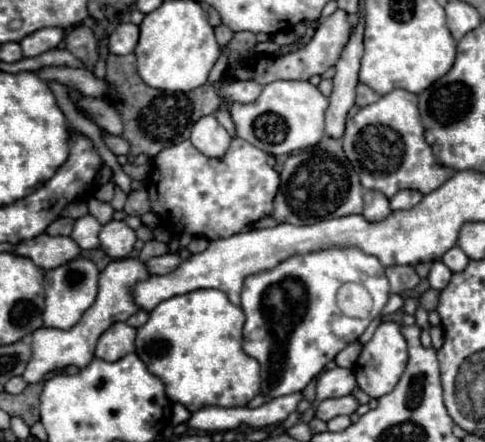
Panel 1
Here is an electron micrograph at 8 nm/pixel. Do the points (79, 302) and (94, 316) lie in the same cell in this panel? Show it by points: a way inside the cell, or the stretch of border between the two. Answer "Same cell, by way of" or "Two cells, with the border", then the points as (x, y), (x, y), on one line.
Two cells, with the border (44, 326), (60, 330), (74, 327), (82, 319), (83, 313), (93, 305), (97, 298), (100, 272)

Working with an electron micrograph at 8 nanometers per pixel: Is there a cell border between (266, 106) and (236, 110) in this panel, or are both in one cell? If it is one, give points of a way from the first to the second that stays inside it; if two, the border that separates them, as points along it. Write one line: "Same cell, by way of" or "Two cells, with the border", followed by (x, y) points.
Same cell, by way of (250, 112)

